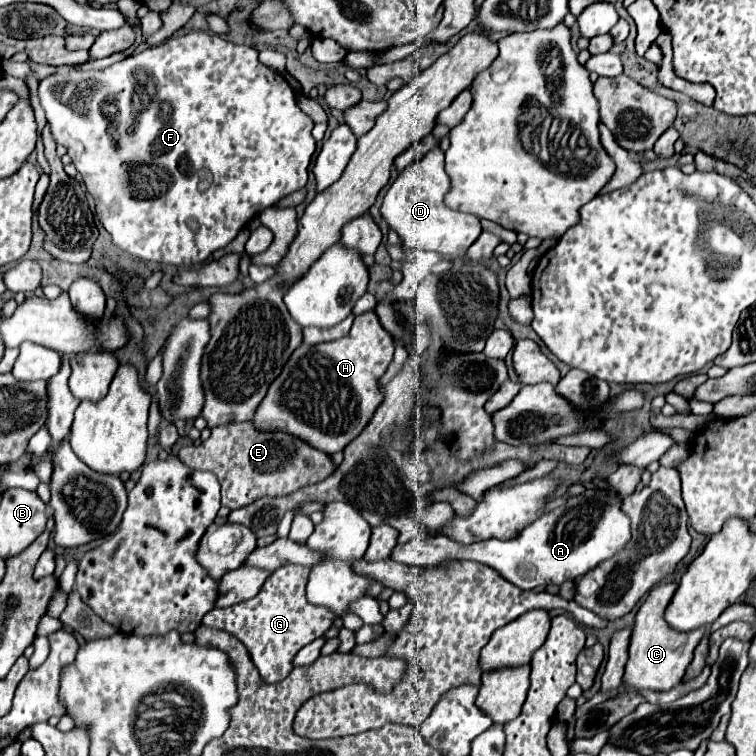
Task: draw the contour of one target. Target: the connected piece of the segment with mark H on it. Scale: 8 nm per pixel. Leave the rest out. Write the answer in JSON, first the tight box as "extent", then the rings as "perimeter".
{"extent":[253,312,393,454],"perimeter":[[[373,312],[355,316],[349,334],[339,340],[315,346],[301,344],[291,354],[279,378],[269,386],[253,424],[259,430],[287,430],[327,454],[343,450],[367,426],[381,404],[383,396],[377,390],[377,382],[391,364],[393,350],[393,338],[383,330]]]}

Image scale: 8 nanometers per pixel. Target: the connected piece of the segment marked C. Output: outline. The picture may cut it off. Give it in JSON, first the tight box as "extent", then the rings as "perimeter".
{"extent":[623,584,705,692],"perimeter":[[[677,584],[655,586],[649,592],[647,600],[637,610],[633,632],[631,632],[631,642],[629,642],[629,660],[625,664],[625,674],[623,674],[623,688],[625,690],[669,692],[677,682],[683,680],[685,668],[693,660],[693,650],[695,650],[697,642],[701,640],[705,628],[683,634],[683,632],[675,632],[667,626],[663,612],[665,612],[665,606],[669,604],[675,588],[677,588]]]}

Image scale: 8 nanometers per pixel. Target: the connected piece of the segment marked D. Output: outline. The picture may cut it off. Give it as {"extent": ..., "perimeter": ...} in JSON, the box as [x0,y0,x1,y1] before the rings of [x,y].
{"extent":[381,144,481,258],"perimeter":[[[437,144],[427,156],[405,168],[391,184],[391,188],[385,192],[381,216],[387,222],[387,226],[399,234],[405,246],[415,250],[433,250],[453,258],[463,258],[465,250],[481,234],[481,224],[475,214],[463,214],[443,204],[443,196],[449,190],[449,176],[443,170],[443,162],[445,152]]]}

